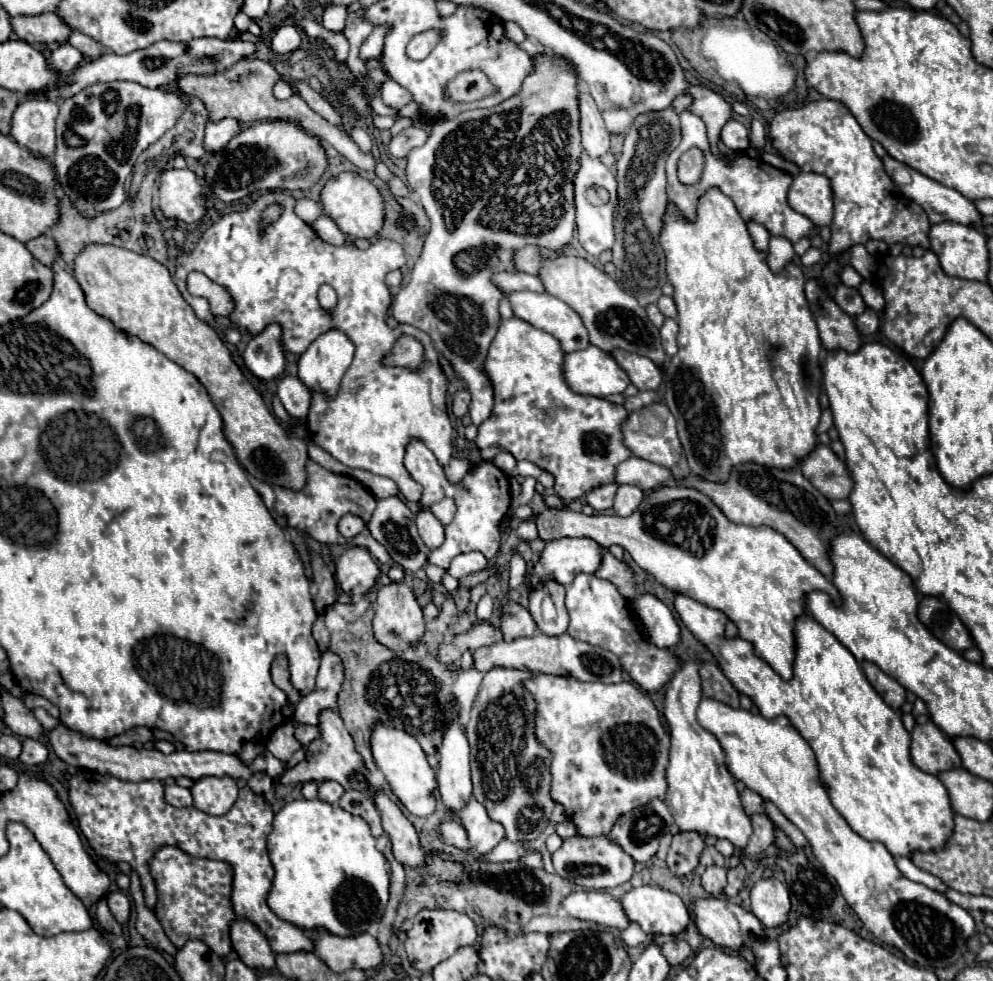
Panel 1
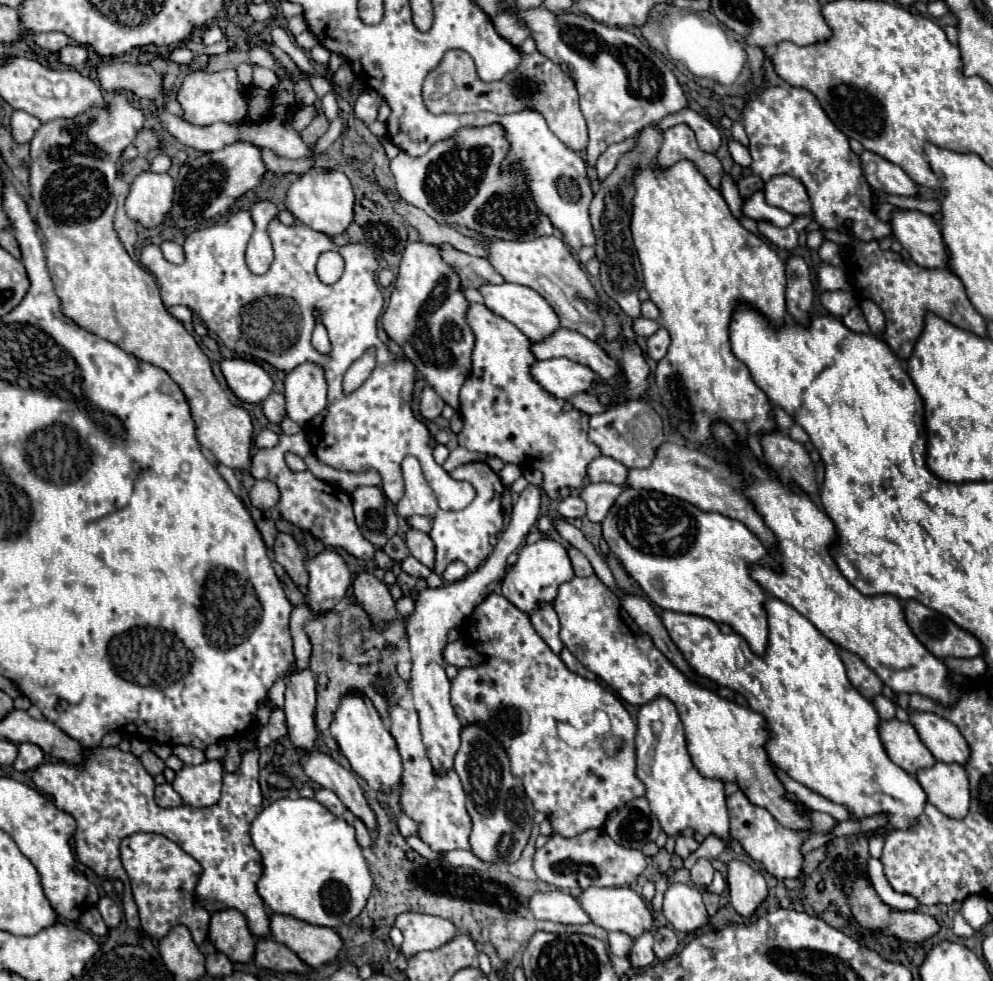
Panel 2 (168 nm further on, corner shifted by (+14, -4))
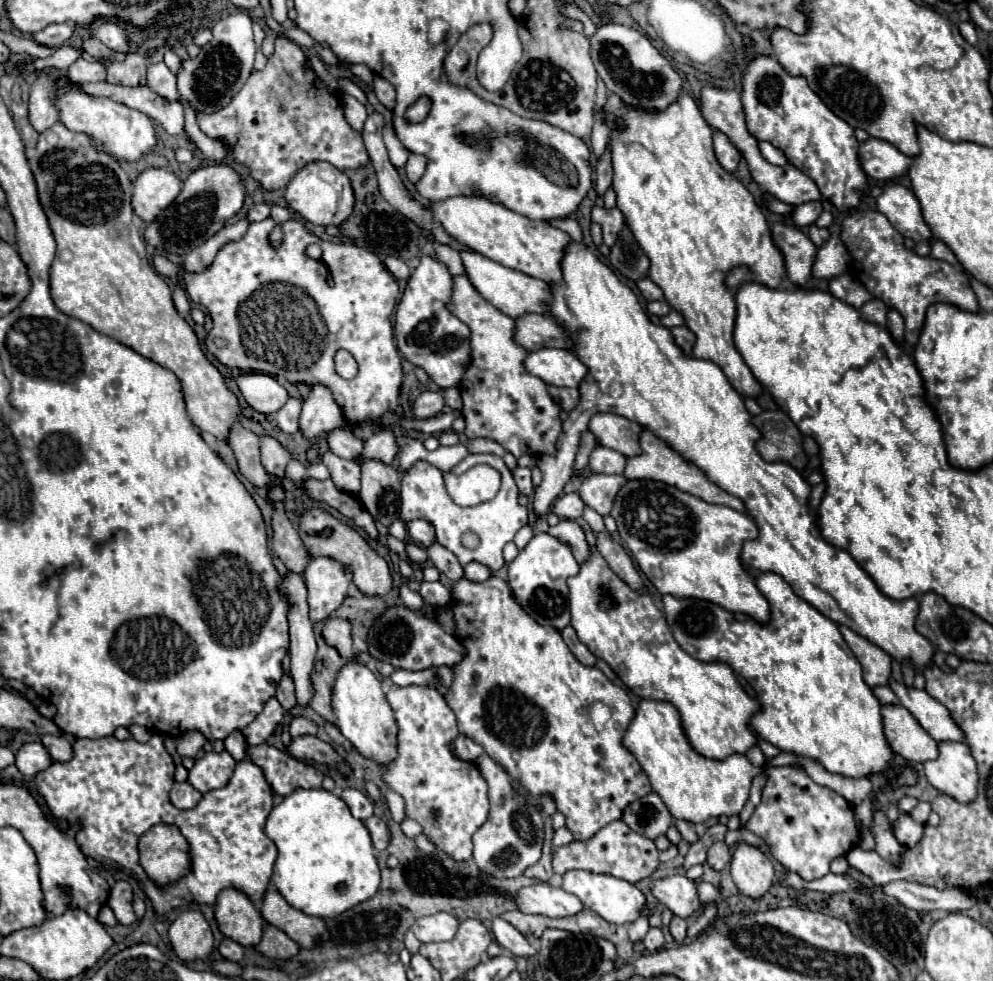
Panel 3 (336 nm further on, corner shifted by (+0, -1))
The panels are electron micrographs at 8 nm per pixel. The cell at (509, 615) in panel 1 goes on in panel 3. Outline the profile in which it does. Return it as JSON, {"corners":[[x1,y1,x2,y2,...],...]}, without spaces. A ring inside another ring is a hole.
{"corners":[[492,575,484,583,460,579,450,591,456,639,464,647,464,657,452,665,454,681,444,697,456,713,460,733,480,743,484,751,506,769,510,779,518,781,530,795,552,795,558,811,566,815,566,827,574,833,574,839,590,839,604,825,622,819,622,811,632,801,652,791,640,763,622,745,622,737,634,717,634,707,626,691,608,681,600,669,580,667,580,663,572,659,560,631,540,627,534,619,528,619,512,591,508,591,508,583,500,577]]}

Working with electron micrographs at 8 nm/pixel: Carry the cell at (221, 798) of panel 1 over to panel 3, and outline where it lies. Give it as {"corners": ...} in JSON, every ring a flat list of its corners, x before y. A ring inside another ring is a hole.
{"corners":[[210,751,194,763,188,775,188,783,192,783,192,787,196,787,200,793,208,793,212,789,224,787,224,783,228,783,228,779,232,777,234,767,236,761,228,751]]}

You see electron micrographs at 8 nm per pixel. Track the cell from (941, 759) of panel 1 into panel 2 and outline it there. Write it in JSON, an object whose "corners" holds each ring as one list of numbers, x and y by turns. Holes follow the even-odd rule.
{"corners":[[896,718,882,722,880,738,890,760,908,774,916,774,920,768,930,768,936,762,932,752,922,744,916,728,908,722]]}

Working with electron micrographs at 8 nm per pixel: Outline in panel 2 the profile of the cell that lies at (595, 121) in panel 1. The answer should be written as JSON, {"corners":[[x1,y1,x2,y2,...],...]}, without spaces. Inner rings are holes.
{"corners":[[450,50,446,52,442,64,432,70,424,82,422,98,426,108,432,114,464,114,464,112,478,112,488,110,496,114,508,114,514,110,522,110,526,106,538,110,546,122,548,128,574,152,582,152,588,146,588,130,586,120,578,106,578,92,560,66,550,62,540,52,534,52,530,56,522,54,522,62,514,74,508,74,502,78,502,82,484,82,476,74,474,60,470,54,462,50]]}

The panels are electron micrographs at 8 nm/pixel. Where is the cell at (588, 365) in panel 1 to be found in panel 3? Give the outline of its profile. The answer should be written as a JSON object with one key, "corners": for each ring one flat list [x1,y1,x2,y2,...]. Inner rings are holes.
{"corners":[[568,349,530,351,524,359,524,369,556,387,578,387,588,373,588,367]]}

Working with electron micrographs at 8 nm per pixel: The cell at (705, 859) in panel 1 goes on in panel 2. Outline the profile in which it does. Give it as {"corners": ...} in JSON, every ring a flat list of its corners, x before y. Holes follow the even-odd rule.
{"corners":[[678,836,678,840,676,840,676,854,682,858,682,860,686,860,694,850,698,848,698,842,694,840,694,838,686,838,686,836]]}

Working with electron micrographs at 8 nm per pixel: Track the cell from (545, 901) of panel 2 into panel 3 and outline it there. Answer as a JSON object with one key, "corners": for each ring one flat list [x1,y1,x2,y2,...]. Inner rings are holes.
{"corners":[[534,883,522,887,516,893,514,901,522,913,540,913,546,917,570,917,584,909,576,895,548,883]]}

